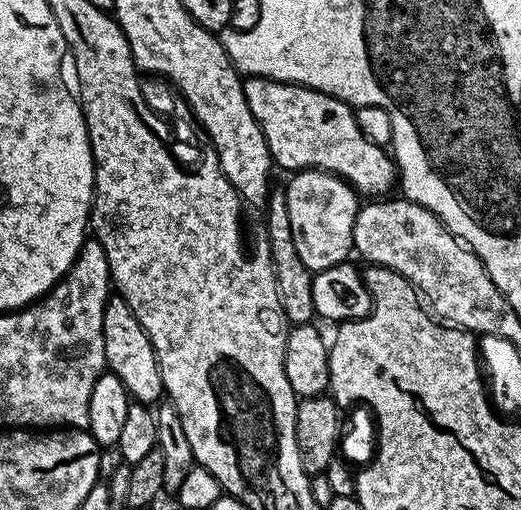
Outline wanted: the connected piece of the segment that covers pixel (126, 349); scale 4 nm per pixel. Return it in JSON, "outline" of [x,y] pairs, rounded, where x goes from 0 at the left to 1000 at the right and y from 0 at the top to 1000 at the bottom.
{"outline":[[[211,582],[198,606],[198,684],[203,722],[236,747],[250,784],[280,794],[311,788],[317,757],[290,661],[282,661],[274,637],[267,637],[267,622],[259,622],[251,598],[236,584]]]}

